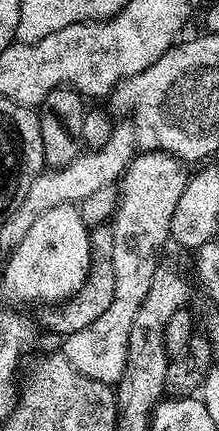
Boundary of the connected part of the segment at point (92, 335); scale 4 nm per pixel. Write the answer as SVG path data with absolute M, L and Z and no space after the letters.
M165 151L138 153L120 180L118 209L112 220L112 269L116 280L112 305L88 329L80 329L80 333L61 340L61 355L84 377L116 385L124 373L128 333L132 333L132 321L140 309L140 301L148 297L148 285L152 285L152 277L158 272L158 250L171 238L172 213L188 180L186 167L183 160Z

